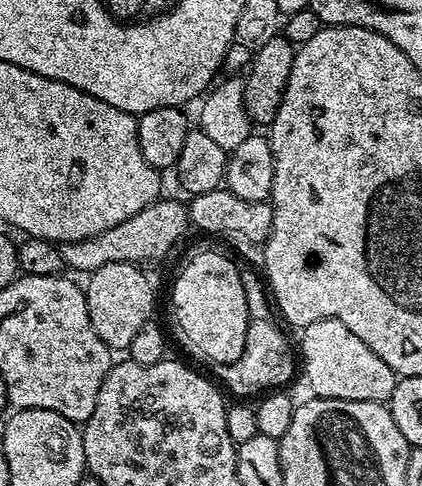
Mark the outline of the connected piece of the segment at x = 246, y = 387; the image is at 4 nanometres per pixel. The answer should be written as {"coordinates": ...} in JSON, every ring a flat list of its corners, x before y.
{"coordinates":[[247,267,241,269,243,291,247,295,247,311,249,312,249,326,243,343,243,355,239,355,239,359,235,359,230,365,219,365,215,369,218,377,216,380,226,390,229,388,237,399,253,399,266,391,280,390,293,377,294,342,293,345,289,342,289,337,285,334,286,326,282,324,275,312,275,305,267,292,266,282,258,270,257,273]]}

